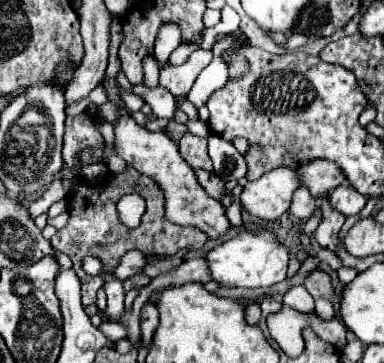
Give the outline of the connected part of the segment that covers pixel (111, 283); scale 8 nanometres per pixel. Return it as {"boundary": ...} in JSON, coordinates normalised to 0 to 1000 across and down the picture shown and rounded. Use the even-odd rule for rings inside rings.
{"boundary":[[[266,758],[266,763],[271,763],[271,802],[281,818],[281,840],[271,851],[271,868],[281,884],[307,884],[323,862],[318,774],[307,774],[297,758]]]}

